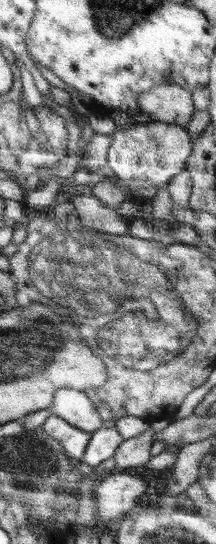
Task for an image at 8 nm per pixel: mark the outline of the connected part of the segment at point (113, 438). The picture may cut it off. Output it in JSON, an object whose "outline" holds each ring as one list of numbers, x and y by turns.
{"outline":[[115,427,105,428,92,432,90,443,86,447,83,458,80,460,93,467,98,467,101,462,114,457,120,444,124,442]]}

